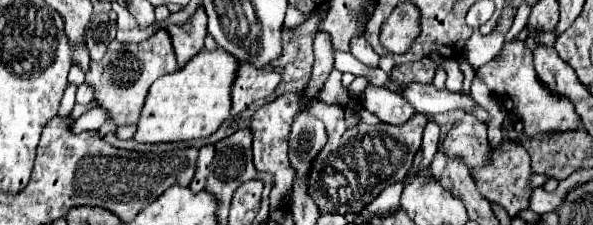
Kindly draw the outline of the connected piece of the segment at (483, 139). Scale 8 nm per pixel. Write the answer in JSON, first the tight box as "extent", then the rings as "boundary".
{"extent":[444,114,490,172],"boundary":[[[464,114],[464,118],[446,134],[444,150],[448,158],[462,158],[470,172],[482,168],[490,162],[486,124],[470,114]]]}

